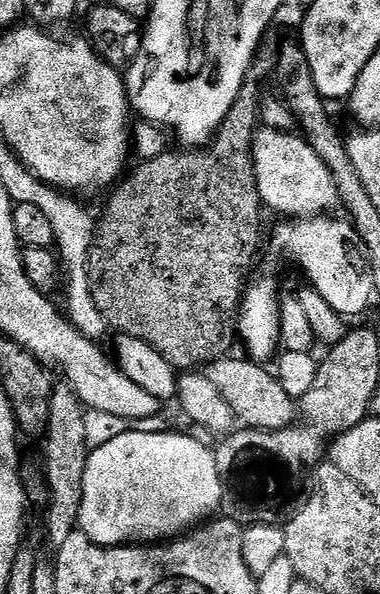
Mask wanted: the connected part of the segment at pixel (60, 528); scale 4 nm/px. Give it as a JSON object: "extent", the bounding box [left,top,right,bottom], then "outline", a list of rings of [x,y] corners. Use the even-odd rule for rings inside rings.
{"extent":[47,387,89,546],"outline":[[[60,387],[51,399],[51,419],[47,435],[47,480],[51,483],[51,506],[47,512],[47,532],[52,545],[58,546],[77,531],[85,486],[85,472],[89,447],[86,436],[88,409],[79,393],[70,387]]]}

